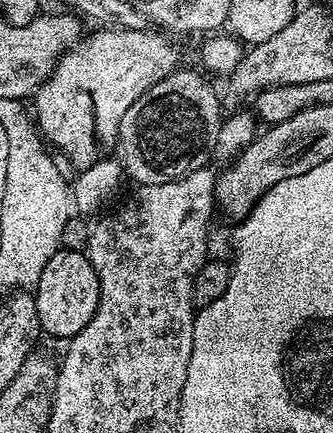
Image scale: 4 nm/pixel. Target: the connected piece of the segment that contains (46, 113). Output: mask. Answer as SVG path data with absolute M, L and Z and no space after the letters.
M96 29L93 34L85 33L79 42L64 51L51 74L40 83L34 95L36 114L40 117L41 128L48 130L56 118L55 110L80 105L92 117L92 130L97 140L115 143L126 108L130 108L142 92L172 73L172 46L163 42L159 33L150 34L147 29Z

